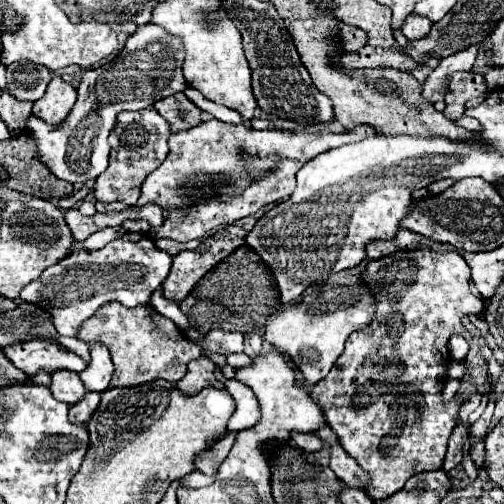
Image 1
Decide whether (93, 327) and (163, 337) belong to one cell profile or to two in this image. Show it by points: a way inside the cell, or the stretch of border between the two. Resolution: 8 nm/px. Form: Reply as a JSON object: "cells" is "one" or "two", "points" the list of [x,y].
{"cells":"one","points":[[154,337]]}

